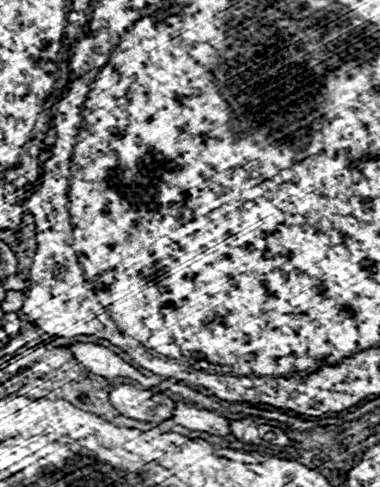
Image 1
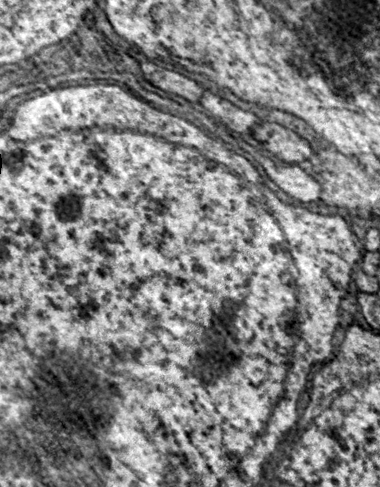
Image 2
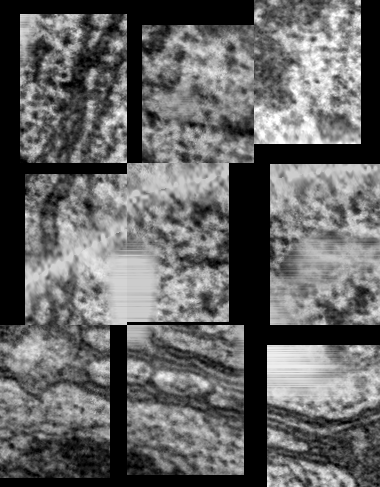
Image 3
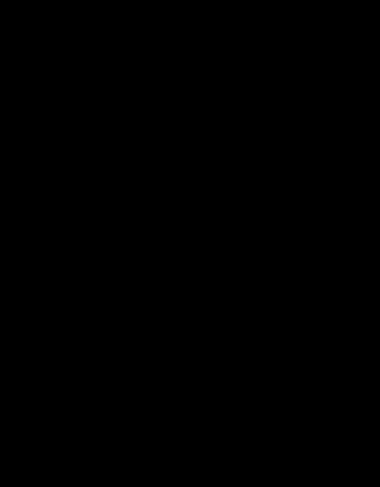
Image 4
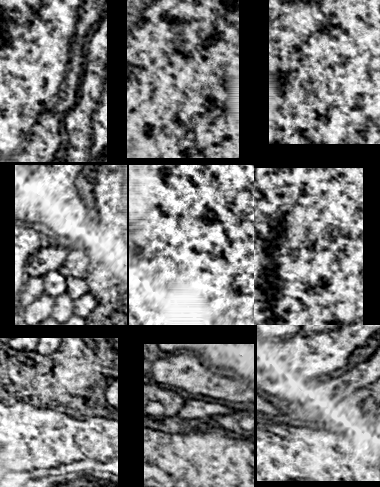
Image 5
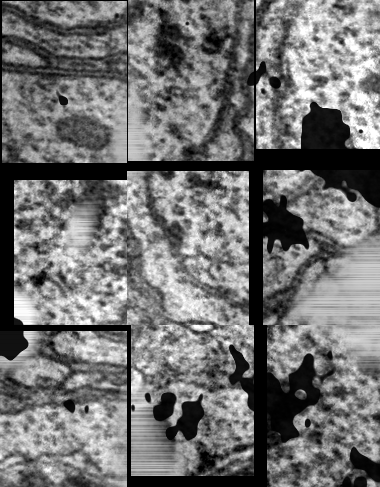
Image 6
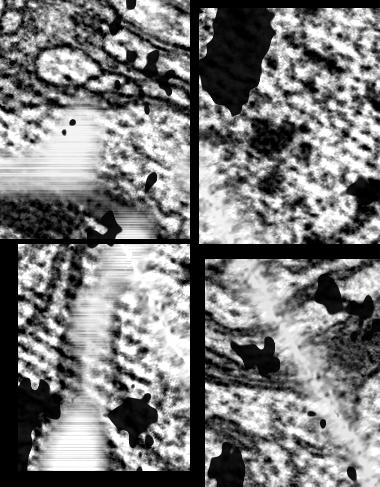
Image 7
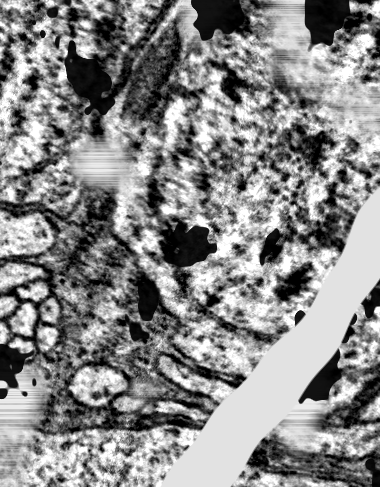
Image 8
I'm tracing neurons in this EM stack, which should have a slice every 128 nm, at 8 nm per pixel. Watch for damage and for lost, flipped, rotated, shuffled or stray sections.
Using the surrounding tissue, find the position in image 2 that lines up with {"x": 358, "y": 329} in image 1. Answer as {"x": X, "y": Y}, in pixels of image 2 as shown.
{"x": 41, "y": 155}

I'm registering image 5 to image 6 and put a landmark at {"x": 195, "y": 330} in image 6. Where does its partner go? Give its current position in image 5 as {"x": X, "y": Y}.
{"x": 19, "y": 353}

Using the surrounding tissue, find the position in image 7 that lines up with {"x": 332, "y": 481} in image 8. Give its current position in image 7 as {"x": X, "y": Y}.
{"x": 271, "y": 384}

